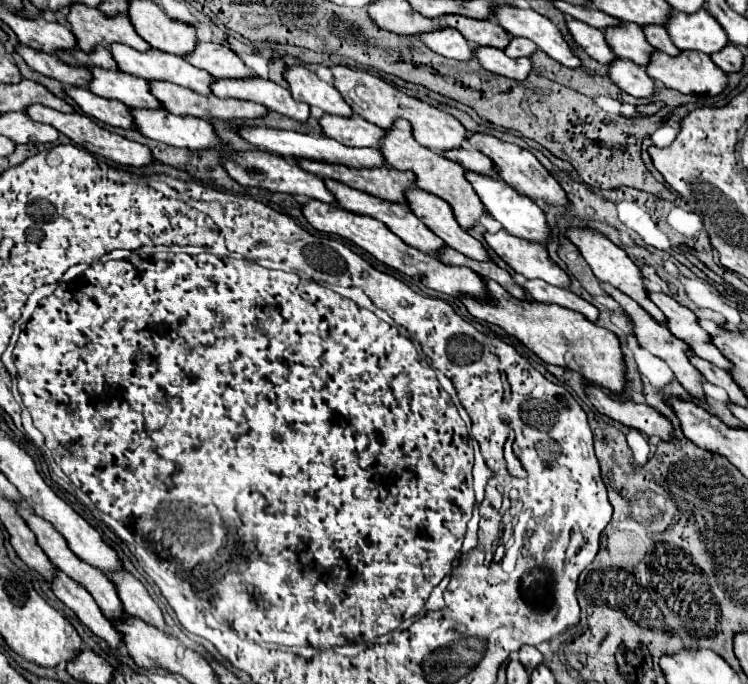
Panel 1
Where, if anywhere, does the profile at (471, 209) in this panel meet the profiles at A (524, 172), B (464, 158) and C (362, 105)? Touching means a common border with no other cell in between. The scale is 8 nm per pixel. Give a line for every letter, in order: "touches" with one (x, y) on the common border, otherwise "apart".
A: apart
B: touches (452, 161)
C: touches (412, 134)

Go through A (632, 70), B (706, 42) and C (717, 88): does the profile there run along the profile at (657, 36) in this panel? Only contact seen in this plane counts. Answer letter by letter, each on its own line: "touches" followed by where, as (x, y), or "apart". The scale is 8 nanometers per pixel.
A: apart
B: touches (671, 39)
C: touches (667, 53)

